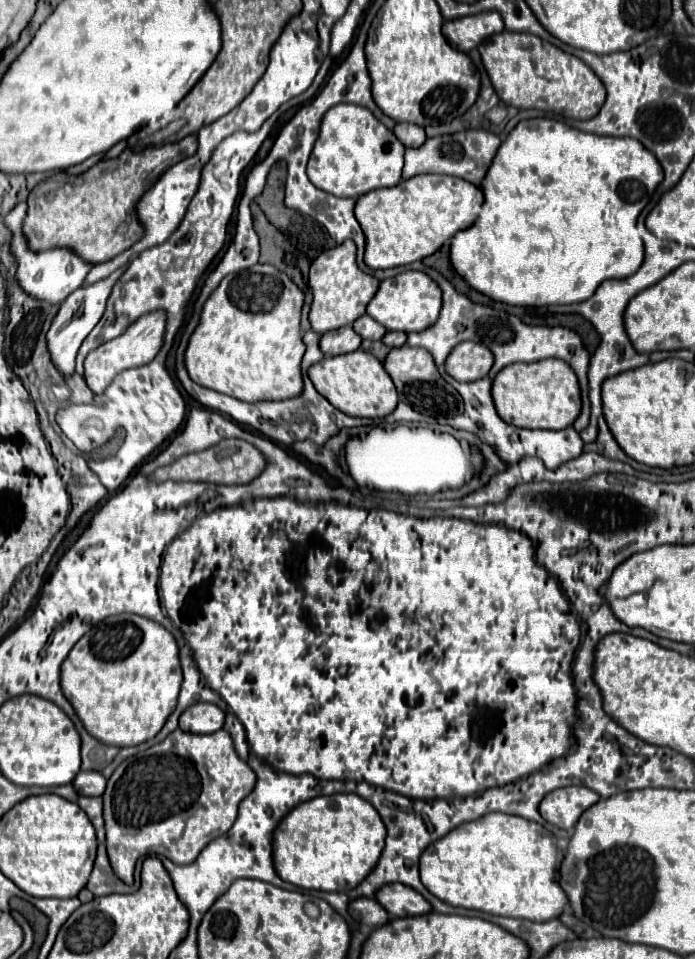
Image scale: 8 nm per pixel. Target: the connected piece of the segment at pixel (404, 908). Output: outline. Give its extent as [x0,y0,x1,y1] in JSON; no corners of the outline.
[374,882,430,918]

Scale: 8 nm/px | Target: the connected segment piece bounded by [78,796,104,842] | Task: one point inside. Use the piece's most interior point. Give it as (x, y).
(91, 805)

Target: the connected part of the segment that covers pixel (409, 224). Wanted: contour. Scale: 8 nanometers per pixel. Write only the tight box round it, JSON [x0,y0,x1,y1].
[356,174,482,268]

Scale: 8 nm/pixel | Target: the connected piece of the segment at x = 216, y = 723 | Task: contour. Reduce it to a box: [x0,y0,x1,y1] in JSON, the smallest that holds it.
[180,702,224,734]

